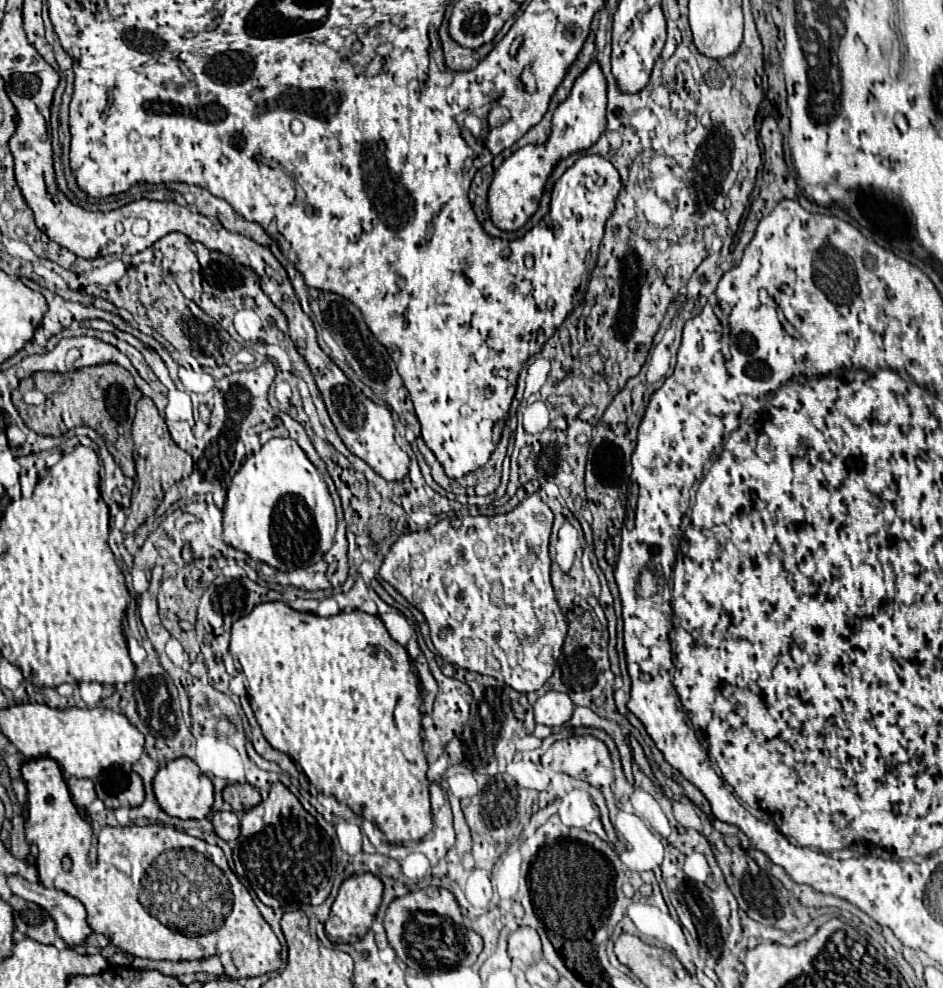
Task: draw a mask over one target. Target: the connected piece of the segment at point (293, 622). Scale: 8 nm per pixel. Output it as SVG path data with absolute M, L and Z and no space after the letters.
M281 601L261 603L249 615L245 615L233 623L229 651L231 651L231 655L235 655L239 659L241 669L247 677L249 703L253 707L253 713L257 717L257 723L261 725L265 739L271 743L273 749L287 753L297 765L301 765L301 769L309 777L311 785L319 793L333 795L339 803L349 805L359 817L371 819L385 833L387 841L421 841L431 831L433 821L431 821L431 807L429 807L429 781L425 775L427 759L421 749L421 703L423 703L423 697L419 693L419 679L411 671L411 663L409 663L409 655L407 655L405 647L401 647L397 641L391 639L383 621L377 615L367 615L363 611L349 611L349 613L339 613L335 617L323 619L313 613L299 613Z

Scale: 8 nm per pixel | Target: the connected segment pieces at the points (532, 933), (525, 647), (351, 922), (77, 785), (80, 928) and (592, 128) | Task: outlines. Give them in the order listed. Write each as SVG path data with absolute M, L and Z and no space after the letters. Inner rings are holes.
M519 927L509 935L509 957L521 961L523 965L537 963L541 955L541 939L535 929Z
M539 493L525 497L505 515L465 517L459 529L443 519L427 531L401 535L385 555L379 575L425 615L431 641L445 663L501 679L519 693L531 693L553 675L568 631L549 579L551 525L553 513Z
M371 873L353 875L353 877L345 879L333 901L331 915L325 921L325 933L327 933L329 941L345 943L345 941L351 941L351 937L363 937L375 919L377 907L381 903L381 895L383 895L383 883L379 877L375 877ZM339 921L341 921L341 925L339 925Z
M75 779L71 783L69 791L71 791L71 797L73 797L75 805L79 805L79 807L89 807L97 797L91 779Z
M17 875L7 877L7 883L9 883L13 895L33 901L33 903L41 905L45 911L49 911L49 915L57 923L57 935L69 947L83 945L87 941L87 937L93 933L87 923L85 907L75 897L69 897L67 893L61 893L57 889L47 889L41 883L29 883Z
M591 61L575 79L567 99L555 109L549 139L543 145L528 144L516 150L495 171L489 187L489 215L501 231L521 229L537 211L543 187L551 169L559 159L587 150L605 131L607 113L607 84L597 61Z

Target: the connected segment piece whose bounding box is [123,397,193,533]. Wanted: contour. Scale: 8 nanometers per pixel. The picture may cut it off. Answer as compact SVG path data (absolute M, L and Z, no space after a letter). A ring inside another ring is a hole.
M141 397L137 401L137 415L133 419L131 427L131 436L134 442L134 461L135 461L135 487L133 487L133 497L131 497L131 515L127 517L125 523L125 533L133 533L139 525L145 523L147 517L155 513L155 509L161 503L161 495L179 479L189 477L193 471L193 459L189 453L177 447L175 441L171 441L171 435L167 431L165 421L161 419L155 403L149 397ZM163 439L163 441L159 441ZM169 439L169 441L165 441Z

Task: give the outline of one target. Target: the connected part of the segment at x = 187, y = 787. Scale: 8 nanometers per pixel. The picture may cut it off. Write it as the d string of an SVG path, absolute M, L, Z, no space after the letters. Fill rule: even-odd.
M179 757L169 761L165 767L161 767L153 779L153 793L155 799L159 803L159 807L171 815L171 817L179 817L179 819L203 819L209 811L211 811L211 803L213 803L213 793L201 793L203 791L203 773L199 771L199 767L187 759L187 757Z

